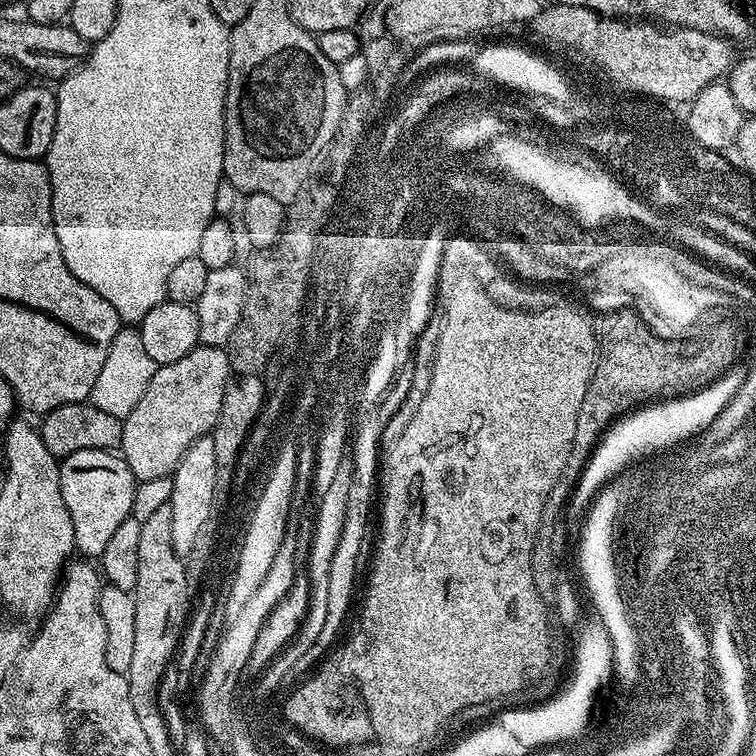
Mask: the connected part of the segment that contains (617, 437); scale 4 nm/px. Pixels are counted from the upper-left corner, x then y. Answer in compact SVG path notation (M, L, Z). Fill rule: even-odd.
M730 374L719 377L707 387L688 394L679 396L672 400L654 402L650 405L643 405L633 409L627 415L613 421L603 432L604 436L600 442L591 449L588 461L585 464L586 475L582 474L573 488L572 494L566 505L567 515L574 521L581 523L586 515L585 509L586 494L590 481L612 476L618 468L622 468L628 460L636 458L638 454L650 452L652 449L668 447L669 442L695 431L699 426L712 419L725 405L728 398L734 394L734 390L744 388L750 374Z

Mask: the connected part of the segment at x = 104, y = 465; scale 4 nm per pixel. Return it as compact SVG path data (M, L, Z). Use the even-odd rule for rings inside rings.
M78 450L60 460L60 489L62 502L70 510L74 522L75 551L84 558L98 558L106 550L110 537L118 531L121 522L132 515L136 475L123 455L106 450Z

